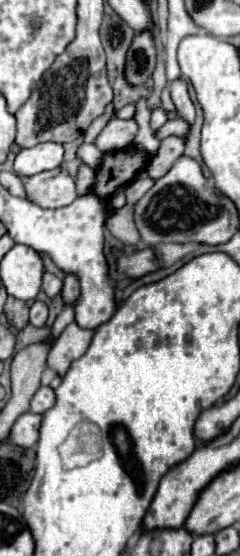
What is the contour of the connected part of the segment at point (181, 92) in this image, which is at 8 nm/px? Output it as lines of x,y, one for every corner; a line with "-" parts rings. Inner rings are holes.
176,78
176,82
170,84
170,92
172,92
172,100
174,100
174,106
176,106
178,114
182,118
186,118
190,124
194,124
194,104
192,104
192,100
188,96
186,80

